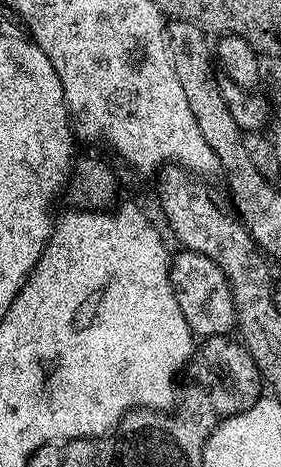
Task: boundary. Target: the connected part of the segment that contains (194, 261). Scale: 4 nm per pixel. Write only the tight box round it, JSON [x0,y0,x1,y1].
[169,249,236,338]

